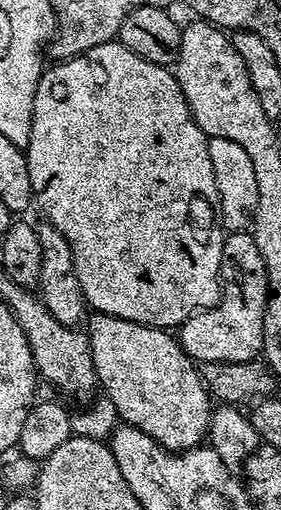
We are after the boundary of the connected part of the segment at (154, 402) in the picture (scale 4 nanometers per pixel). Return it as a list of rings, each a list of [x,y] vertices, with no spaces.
[[[98,312],[86,319],[85,333],[89,340],[98,385],[106,398],[113,402],[118,417],[126,425],[145,432],[147,436],[157,440],[157,444],[176,452],[194,450],[207,438],[213,402],[203,385],[200,367],[179,347],[179,339],[174,333],[158,326],[146,326]]]

